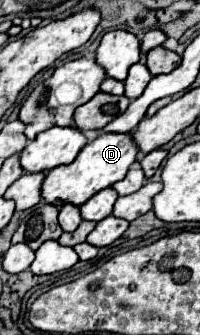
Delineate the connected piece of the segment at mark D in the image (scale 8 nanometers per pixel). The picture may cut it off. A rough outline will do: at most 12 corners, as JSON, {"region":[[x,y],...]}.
{"region":[[101,133],[47,173],[45,203],[85,203],[123,179],[139,145]]}

